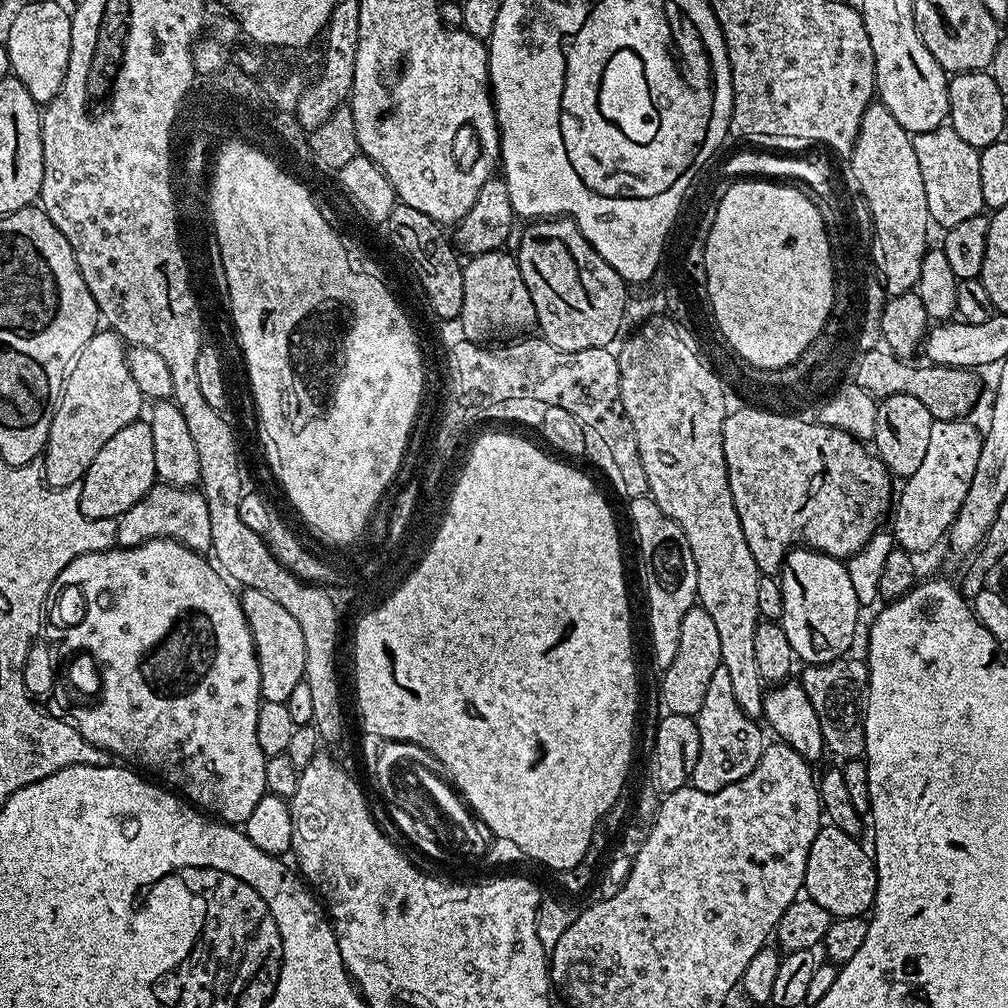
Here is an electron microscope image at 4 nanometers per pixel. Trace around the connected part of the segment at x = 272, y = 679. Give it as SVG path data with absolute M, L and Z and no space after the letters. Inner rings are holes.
M245 588L239 593L240 609L246 614L246 622L250 626L250 634L254 638L256 657L258 658L258 670L260 671L260 698L263 702L278 702L287 704L291 691L298 682L304 680L306 670L306 641L302 639L302 630L298 622L285 608L274 598L262 594L262 590Z

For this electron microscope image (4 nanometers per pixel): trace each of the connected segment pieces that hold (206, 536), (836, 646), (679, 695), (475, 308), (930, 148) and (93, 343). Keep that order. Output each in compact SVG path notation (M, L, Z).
M157 482L152 485L147 494L138 498L138 502L134 502L134 506L130 506L130 510L126 510L121 516L117 516L115 521L116 543L121 548L133 548L151 540L177 540L179 544L184 544L190 550L201 554L208 554L212 551L210 506L206 506L206 498L199 487L196 486L183 488L182 486Z
M793 546L784 553L784 562L778 573L782 594L782 614L778 623L786 630L786 638L790 638L790 646L794 650L796 660L805 665L828 664L849 655L848 647L856 640L856 623L860 620L862 605L858 602L858 594L854 594L854 585L850 582L848 565L843 559L827 556L807 546Z
M693 606L682 618L682 631L678 634L678 654L674 662L663 669L660 680L660 704L669 716L690 716L695 718L702 710L702 701L706 699L706 689L710 687L710 677L718 670L722 658L722 645L718 639L718 629L706 610Z
M502 250L487 252L471 257L463 265L463 308L458 322L462 324L461 335L472 343L512 340L535 327L536 315L530 290L526 289L526 284L522 281L515 257L506 253Z
M941 126L929 132L917 132L912 136L914 155L918 157L918 166L922 169L922 186L926 186L926 206L933 225L941 224L947 230L958 226L958 222L966 222L966 218L974 218L985 211L982 202L982 170L978 170L980 153L970 142L958 138L951 126Z
M97 330L90 342L78 350L64 375L64 388L50 422L48 447L42 456L44 483L51 488L79 484L98 450L102 450L122 426L130 426L141 419L143 404L146 404L146 397L138 390L138 382L134 382L134 374L128 369L125 341L117 332Z

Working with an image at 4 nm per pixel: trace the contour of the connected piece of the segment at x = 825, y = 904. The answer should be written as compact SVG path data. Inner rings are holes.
M825 823L818 830L806 858L803 891L807 899L818 902L834 918L864 916L871 913L876 897L876 861L871 851L860 845L855 836Z

